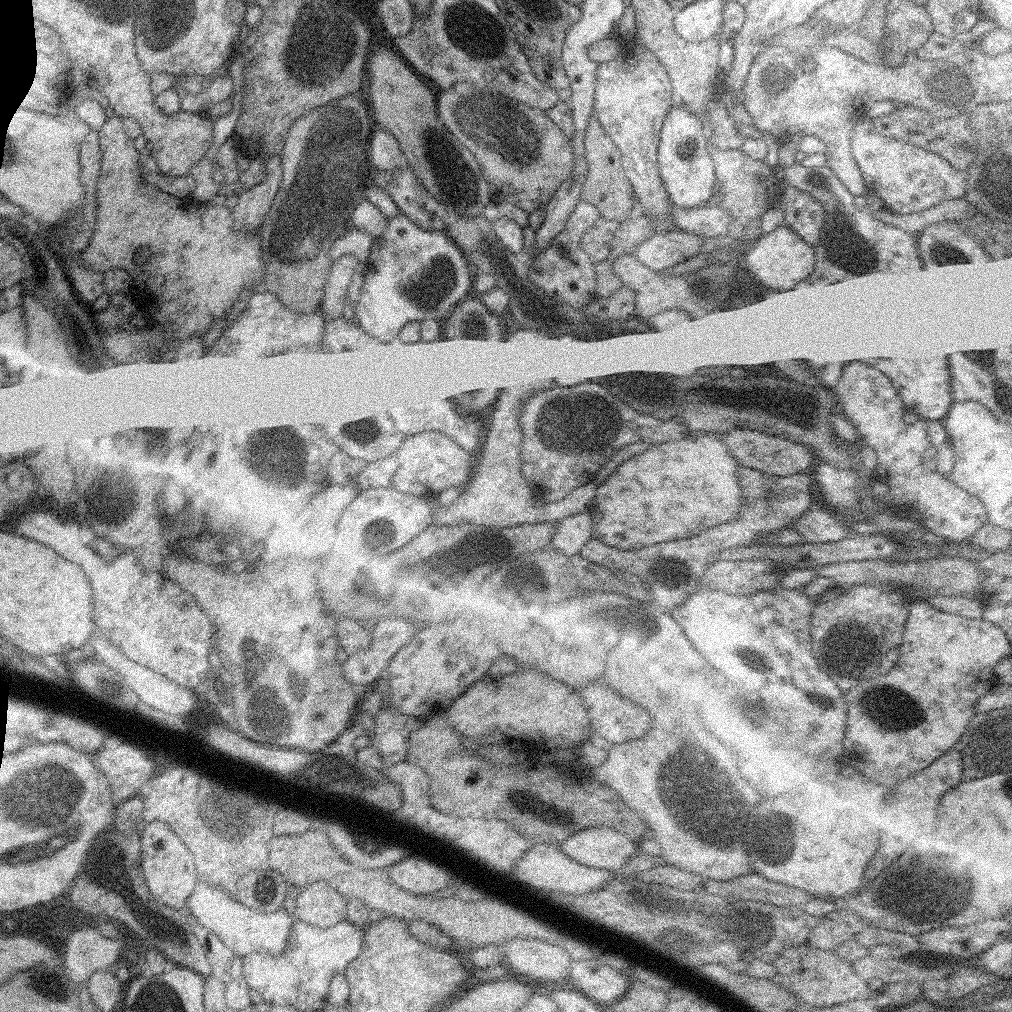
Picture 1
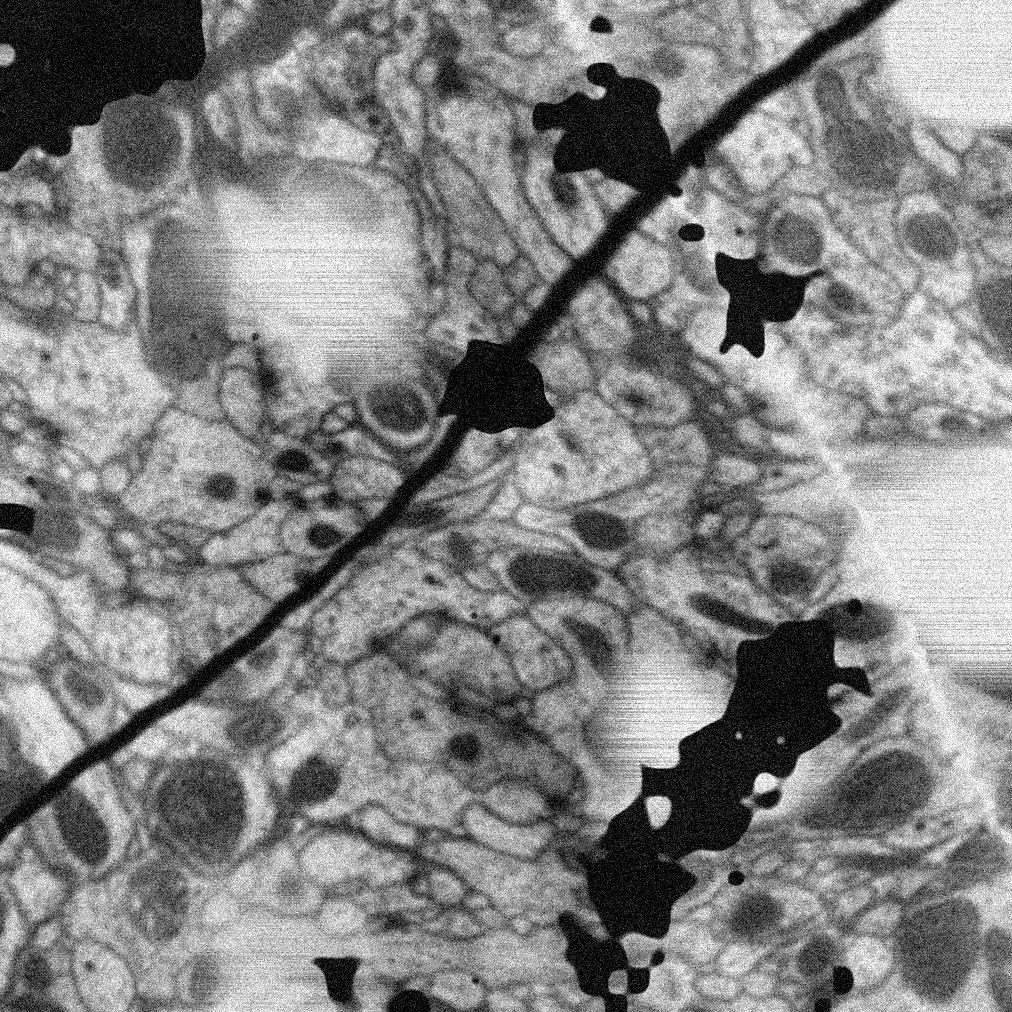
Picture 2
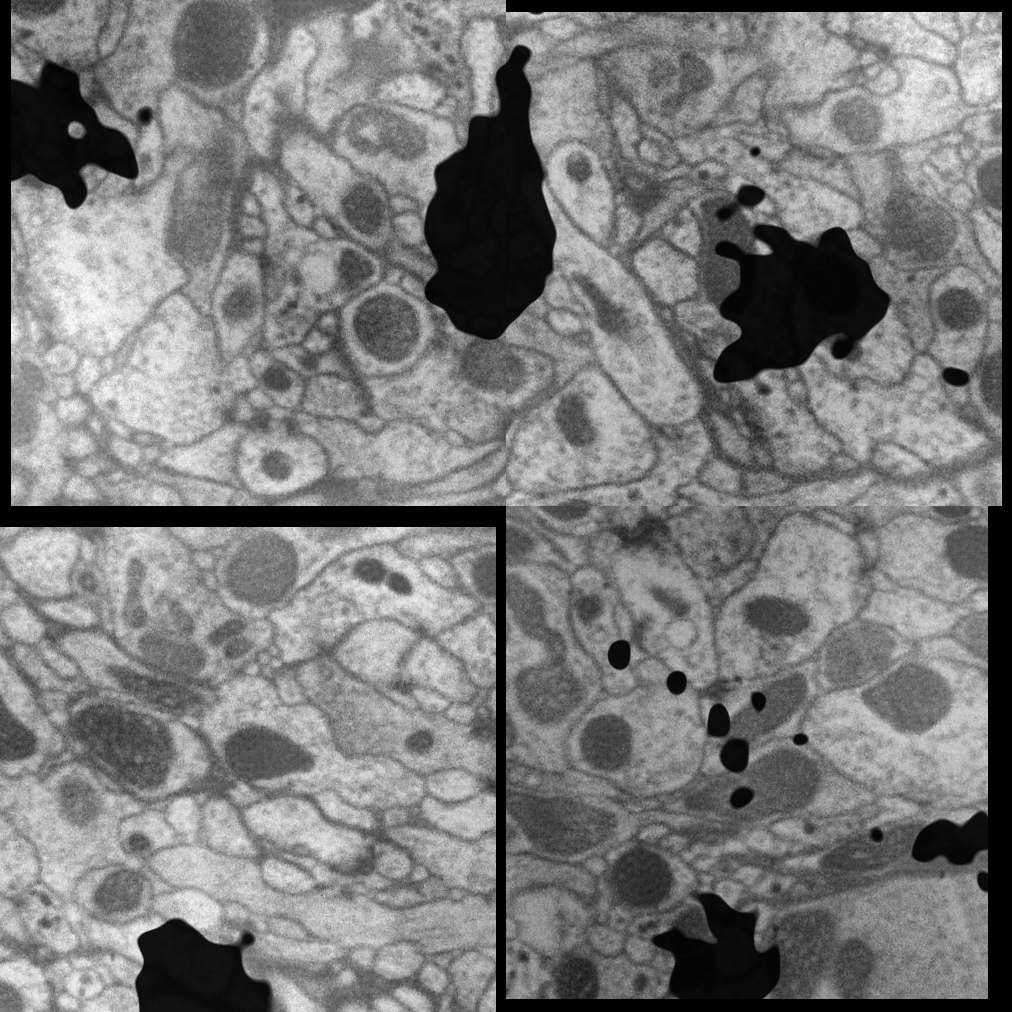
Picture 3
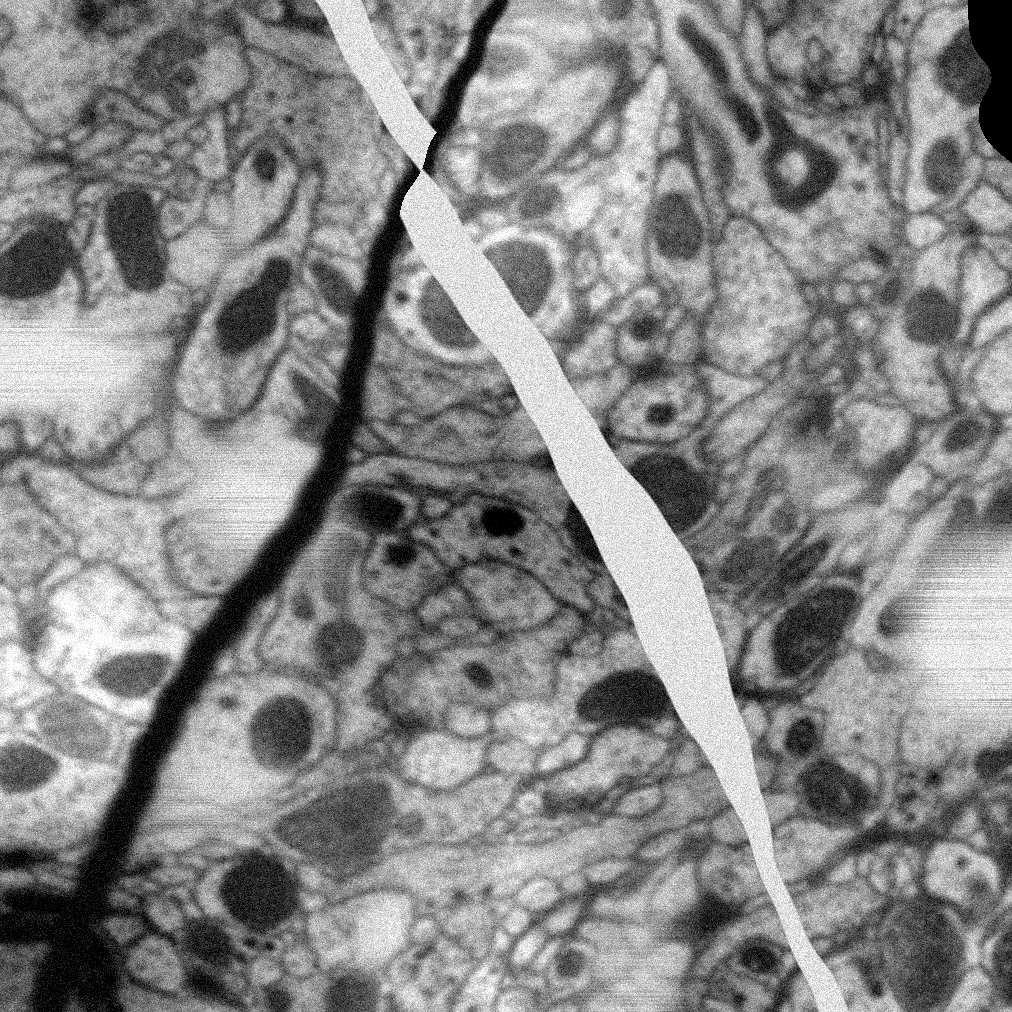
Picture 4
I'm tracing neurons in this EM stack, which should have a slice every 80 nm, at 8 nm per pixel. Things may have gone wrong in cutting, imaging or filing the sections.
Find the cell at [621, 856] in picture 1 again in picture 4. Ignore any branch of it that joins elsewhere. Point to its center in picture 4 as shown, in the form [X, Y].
[461, 720]

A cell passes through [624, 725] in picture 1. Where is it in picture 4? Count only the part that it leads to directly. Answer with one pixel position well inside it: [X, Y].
[404, 564]

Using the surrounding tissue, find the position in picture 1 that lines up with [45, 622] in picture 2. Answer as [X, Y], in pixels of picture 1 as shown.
[69, 618]

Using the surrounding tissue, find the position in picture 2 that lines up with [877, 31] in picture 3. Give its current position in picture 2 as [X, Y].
[830, 0]

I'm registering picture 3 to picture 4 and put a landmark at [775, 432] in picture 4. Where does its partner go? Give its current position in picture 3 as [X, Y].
[142, 531]

